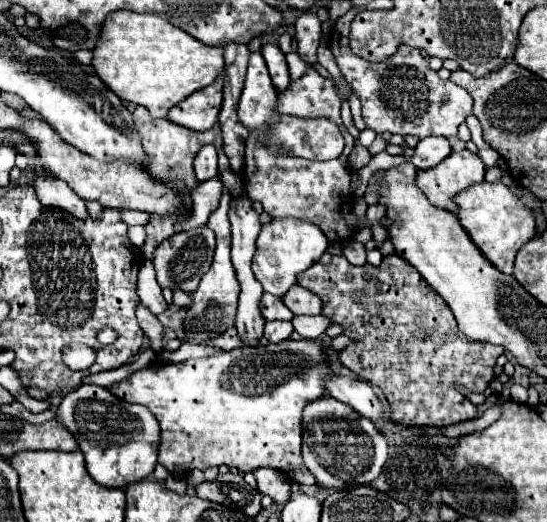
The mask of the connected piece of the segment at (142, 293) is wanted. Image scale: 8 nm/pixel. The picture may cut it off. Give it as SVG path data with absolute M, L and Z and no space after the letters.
M145 261L143 267L139 269L139 283L137 283L137 295L143 305L151 309L151 313L159 315L167 309L167 301L161 295L161 287L155 279L155 269L151 261Z

